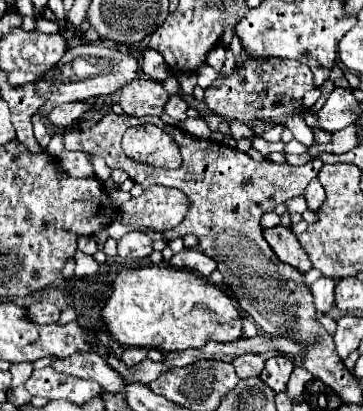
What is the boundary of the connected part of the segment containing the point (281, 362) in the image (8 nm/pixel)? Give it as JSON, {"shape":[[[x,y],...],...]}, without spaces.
{"shape":[[[278,355],[278,357],[270,357],[266,361],[266,367],[260,377],[264,383],[268,383],[268,387],[274,389],[274,393],[280,393],[286,389],[286,383],[290,379],[292,369],[294,369],[292,361],[284,355]]]}

